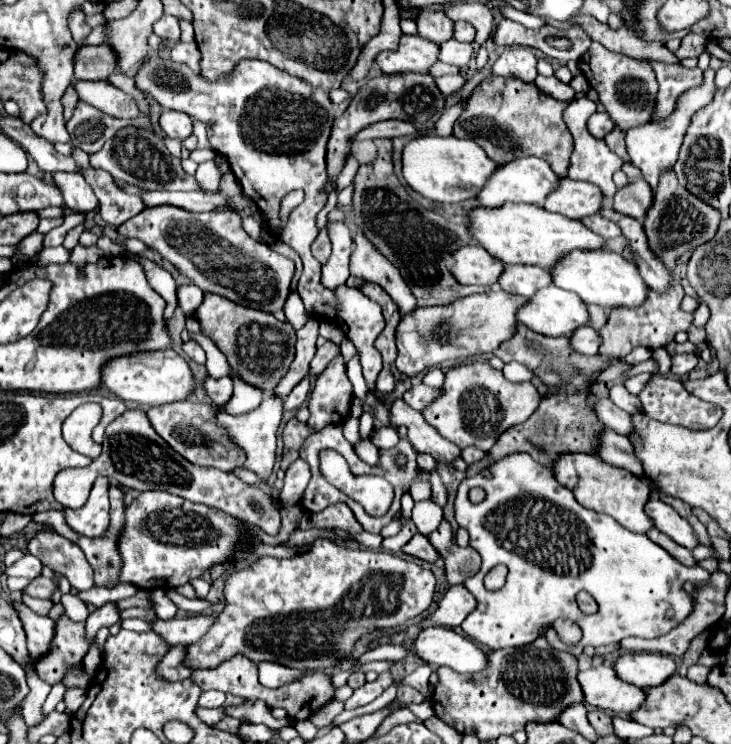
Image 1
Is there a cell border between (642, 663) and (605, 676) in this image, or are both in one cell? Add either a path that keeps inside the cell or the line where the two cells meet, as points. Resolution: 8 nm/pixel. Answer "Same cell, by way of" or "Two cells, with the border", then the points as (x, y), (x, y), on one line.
Two cells, with the border (612, 662), (615, 671), (619, 673), (619, 675), (623, 677), (625, 681), (631, 681), (632, 684), (639, 685), (640, 688), (647, 689)

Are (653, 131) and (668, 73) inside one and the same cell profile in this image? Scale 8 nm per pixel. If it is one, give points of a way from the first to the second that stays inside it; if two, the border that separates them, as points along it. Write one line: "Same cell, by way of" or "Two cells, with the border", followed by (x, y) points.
Two cells, with the border (653, 119), (668, 118), (674, 112), (676, 102), (678, 102), (681, 93), (702, 84), (704, 81), (704, 71)

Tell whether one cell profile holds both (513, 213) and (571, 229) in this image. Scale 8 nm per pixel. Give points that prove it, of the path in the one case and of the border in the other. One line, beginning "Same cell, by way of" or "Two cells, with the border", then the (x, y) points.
Same cell, by way of (531, 227), (561, 236)

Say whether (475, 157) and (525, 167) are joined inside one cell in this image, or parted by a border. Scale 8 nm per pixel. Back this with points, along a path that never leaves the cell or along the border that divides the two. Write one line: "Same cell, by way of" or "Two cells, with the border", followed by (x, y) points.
Two cells, with the border (477, 199), (488, 183), (488, 180), (491, 180), (491, 177), (498, 171), (499, 165)

